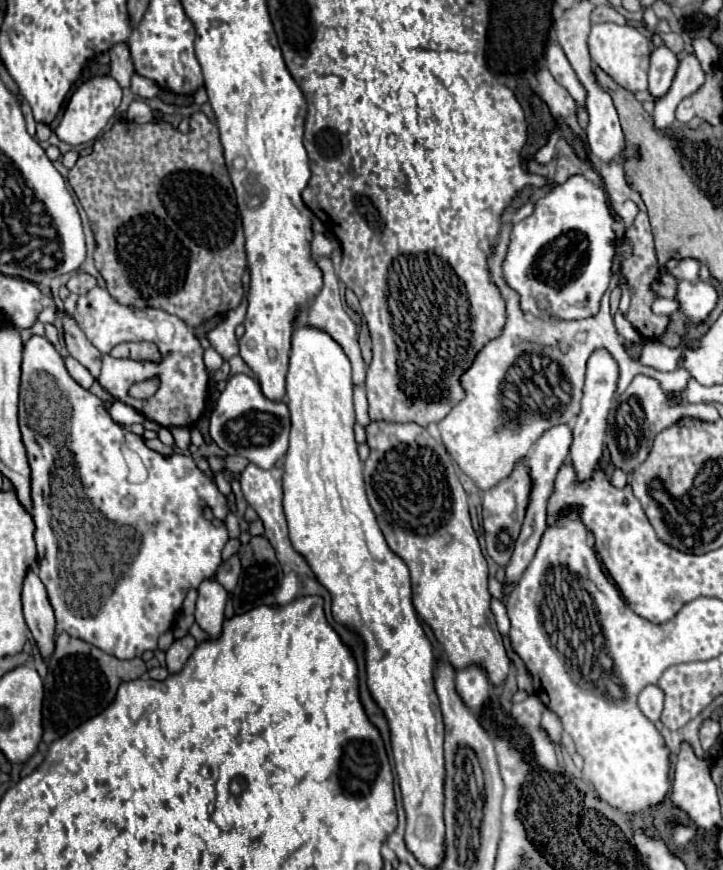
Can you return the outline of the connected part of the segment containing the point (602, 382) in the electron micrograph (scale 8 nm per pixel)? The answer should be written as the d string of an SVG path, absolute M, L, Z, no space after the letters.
M595 351L587 363L587 379L585 379L585 389L583 389L583 401L581 401L581 413L575 417L571 423L573 431L573 443L569 449L571 465L577 475L577 483L585 483L593 477L593 471L597 469L599 457L603 453L603 437L605 437L605 427L607 427L607 413L613 403L613 391L615 391L615 379L619 377L617 373L617 363L607 355L605 351Z

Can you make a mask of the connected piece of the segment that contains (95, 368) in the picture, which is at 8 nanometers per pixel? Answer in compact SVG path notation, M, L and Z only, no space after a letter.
M57 309L55 315L61 321L63 339L65 339L69 355L75 357L81 365L85 365L93 377L99 377L99 371L101 371L101 353L93 347L93 343L77 327L77 323L75 323L75 319L73 319L71 313L67 313L65 309Z

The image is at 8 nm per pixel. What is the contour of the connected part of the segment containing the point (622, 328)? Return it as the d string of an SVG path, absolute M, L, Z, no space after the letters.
M617 313L617 315L615 315L615 327L617 327L617 333L619 333L625 341L629 341L629 343L635 343L635 341L641 339L639 331L623 317L623 313Z

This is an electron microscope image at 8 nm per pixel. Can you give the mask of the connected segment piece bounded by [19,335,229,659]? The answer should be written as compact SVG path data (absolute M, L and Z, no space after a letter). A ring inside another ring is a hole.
M31 335L23 345L19 427L31 467L31 515L35 523L37 553L41 557L39 577L55 611L57 629L83 639L117 659L141 657L143 651L157 647L161 633L171 629L185 593L199 587L203 579L215 575L221 563L221 551L229 539L225 525L219 523L229 511L227 499L219 493L217 485L197 469L191 457L175 453L165 459L151 451L141 437L115 423L101 399L85 391L67 375L63 357L53 343L41 335ZM123 447L139 455L147 471L143 481L131 479ZM85 497L95 507L91 511L99 515L99 525L93 525L93 513L83 507ZM203 505L213 509L215 521L203 517Z

